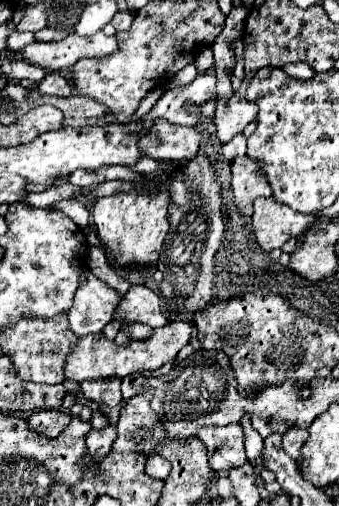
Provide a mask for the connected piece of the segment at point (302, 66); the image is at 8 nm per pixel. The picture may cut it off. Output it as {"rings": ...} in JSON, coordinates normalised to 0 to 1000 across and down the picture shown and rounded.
{"rings":[[[894,123],[841,128],[832,132],[832,138],[855,150],[867,150],[885,158],[914,156],[929,146],[923,136]]]}

